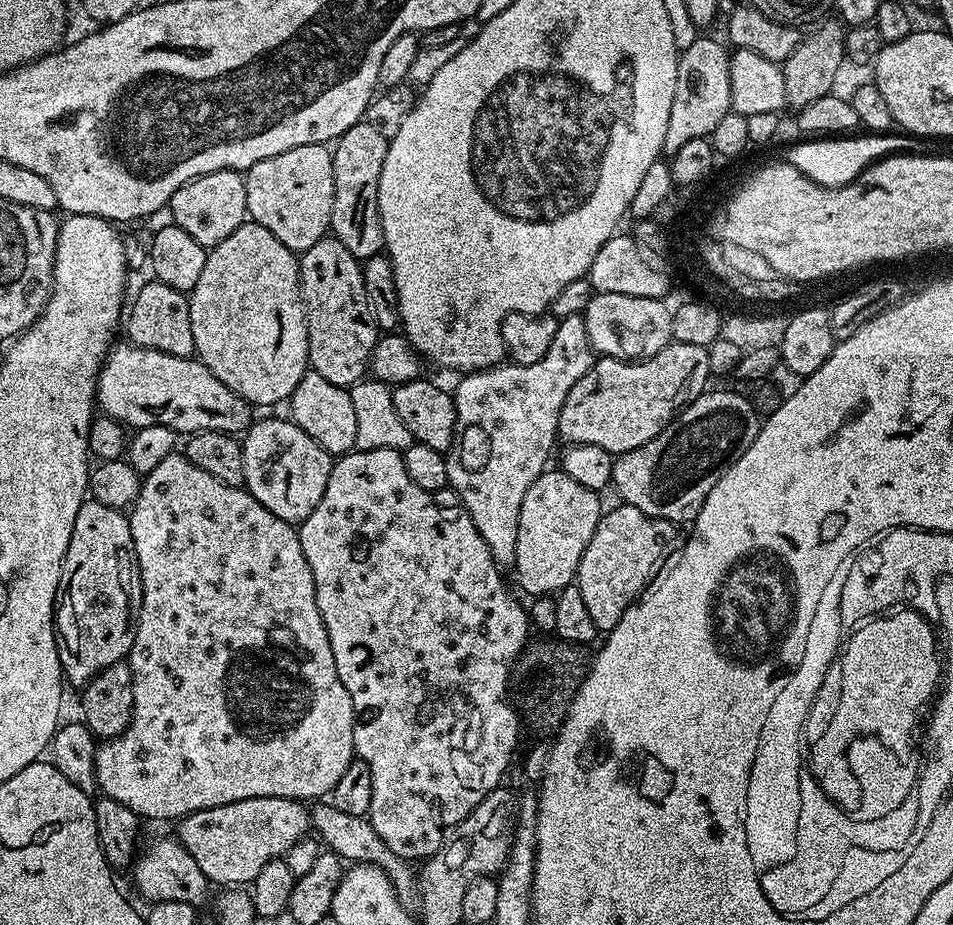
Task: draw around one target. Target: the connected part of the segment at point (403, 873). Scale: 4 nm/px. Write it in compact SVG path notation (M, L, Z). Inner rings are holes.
M316 802L310 808L310 824L325 849L335 852L345 862L378 866L390 878L394 890L400 895L401 904L411 905L411 900L413 903L414 893L418 888L413 865L403 860L398 854L394 854L394 850L390 850L390 846L386 846L386 842L378 838L374 826L367 818L354 814L342 814L342 810L338 810L330 802Z

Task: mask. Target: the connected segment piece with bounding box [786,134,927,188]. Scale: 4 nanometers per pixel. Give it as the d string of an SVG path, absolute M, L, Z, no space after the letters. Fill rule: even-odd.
M858 134L855 136L821 137L802 140L795 146L788 156L787 161L794 165L800 173L810 178L824 188L840 188L848 185L850 181L856 180L877 160L883 159L894 153L908 151L912 154L922 154L927 151L923 139L913 136L892 136L893 134Z

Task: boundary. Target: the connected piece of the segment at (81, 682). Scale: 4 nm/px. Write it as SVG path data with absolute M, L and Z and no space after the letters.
M93 498L85 499L84 505L78 510L78 518L74 518L74 534L70 534L70 546L64 555L62 574L60 575L60 589L56 592L56 610L54 613L54 627L56 629L56 646L60 650L60 667L64 669L64 678L69 685L76 690L83 689L106 666L114 666L121 663L127 657L128 652L134 646L136 637L136 624L140 620L140 607L142 606L142 582L140 581L140 568L136 564L136 551L134 550L134 538L130 534L130 522L127 515L121 509L111 508L107 503Z

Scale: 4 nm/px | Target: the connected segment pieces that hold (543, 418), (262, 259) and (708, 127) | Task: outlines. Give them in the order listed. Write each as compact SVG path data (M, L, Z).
M571 316L560 320L554 342L550 342L550 350L546 350L538 362L504 362L494 368L470 372L461 375L460 385L454 388L456 438L446 453L448 488L460 497L474 526L478 526L478 534L482 534L482 540L501 569L511 569L516 563L518 514L522 514L522 498L526 498L526 490L530 490L530 486L534 486L534 482L549 467L548 455L558 444L556 427L566 394L574 390L574 382L578 382L578 378L582 378L593 363L594 353L586 334L584 317Z
M245 222L242 226L238 226L238 230L234 230L234 234L230 234L230 238L226 238L222 242L218 242L218 246L208 249L206 266L202 266L198 286L194 286L188 296L188 305L190 306L190 330L194 330L194 342L196 343L195 355L210 370L210 374L214 374L214 378L218 378L218 382L222 382L230 390L234 390L234 394L238 394L253 406L280 404L283 400L285 403L292 397L298 382L302 382L305 372L309 371L308 321L304 310L304 297L300 294L300 266L297 253L282 246L282 242L278 242L278 238L274 238L274 234L270 234L270 230L266 230L266 226Z
M701 35L679 53L678 78L674 86L674 102L670 102L670 122L666 122L663 155L672 157L686 142L711 137L714 126L732 111L730 94L730 52L716 40Z

